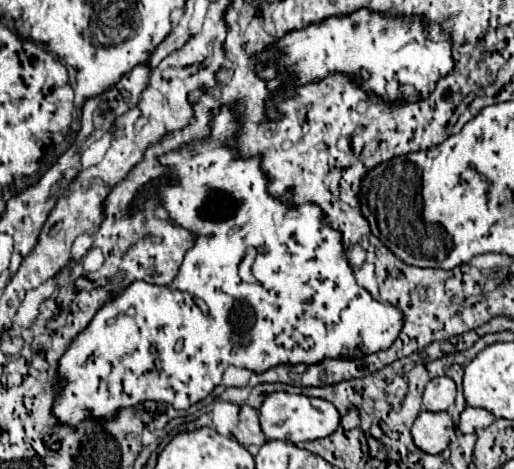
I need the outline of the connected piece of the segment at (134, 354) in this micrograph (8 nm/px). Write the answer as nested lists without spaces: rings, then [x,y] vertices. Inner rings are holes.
[[[222,107],[222,111],[216,115],[214,123],[212,123],[212,135],[210,139],[204,139],[200,143],[194,143],[192,147],[180,149],[180,151],[172,151],[164,157],[160,157],[160,161],[168,167],[172,167],[172,175],[178,179],[176,185],[160,185],[158,191],[162,193],[162,203],[164,209],[168,211],[170,219],[174,223],[180,223],[182,227],[188,227],[188,231],[196,233],[196,245],[186,253],[182,267],[180,267],[180,275],[166,287],[154,287],[150,283],[132,283],[126,291],[122,291],[120,295],[116,295],[116,299],[112,303],[106,303],[98,313],[96,319],[92,319],[92,323],[86,327],[86,331],[82,331],[76,337],[76,343],[72,343],[72,347],[64,353],[64,357],[60,359],[60,375],[64,375],[68,379],[68,385],[64,387],[64,391],[60,393],[60,399],[56,399],[56,407],[54,407],[54,415],[62,421],[68,423],[72,427],[76,427],[76,423],[80,423],[80,419],[86,419],[88,415],[94,417],[112,417],[120,407],[134,407],[142,401],[164,401],[170,403],[174,409],[188,409],[190,405],[194,405],[196,401],[202,401],[218,383],[220,377],[224,373],[224,369],[228,365],[236,365],[236,367],[246,367],[250,371],[262,373],[270,367],[276,367],[280,363],[304,363],[304,365],[312,365],[318,363],[324,357],[342,357],[342,349],[348,347],[348,355],[346,357],[360,357],[360,355],[368,355],[368,353],[376,353],[380,349],[388,349],[394,339],[400,333],[402,327],[402,315],[396,307],[392,305],[384,305],[380,301],[374,301],[370,297],[368,291],[362,291],[362,287],[356,285],[354,281],[354,273],[352,267],[346,261],[342,243],[340,243],[340,233],[330,229],[324,223],[324,215],[320,211],[320,207],[306,203],[300,207],[290,207],[286,203],[280,203],[278,199],[272,199],[266,191],[266,179],[264,173],[260,171],[260,159],[252,157],[252,159],[236,159],[236,151],[232,151],[232,147],[226,147],[224,141],[236,135],[236,121],[234,121],[234,109],[232,107]],[[254,247],[256,259],[252,263],[252,279],[250,283],[242,281],[238,275],[238,265],[244,259],[246,251]]]

